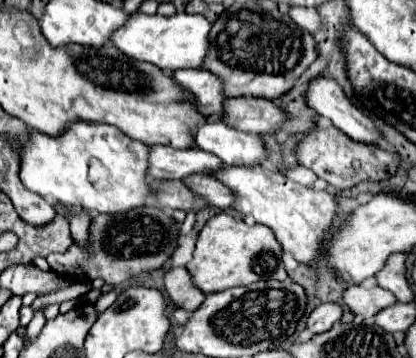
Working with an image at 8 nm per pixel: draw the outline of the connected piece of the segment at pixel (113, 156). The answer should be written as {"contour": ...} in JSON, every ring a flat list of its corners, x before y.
{"contour":[[80,121,72,123,60,137,30,133,30,143,20,151,20,155,20,179,30,191,42,195,50,203,64,203,78,211,88,211,90,215,120,215,122,211,132,211,136,207,148,205,148,199,156,193,152,181,148,179,148,145,130,139,118,127,112,125]]}

